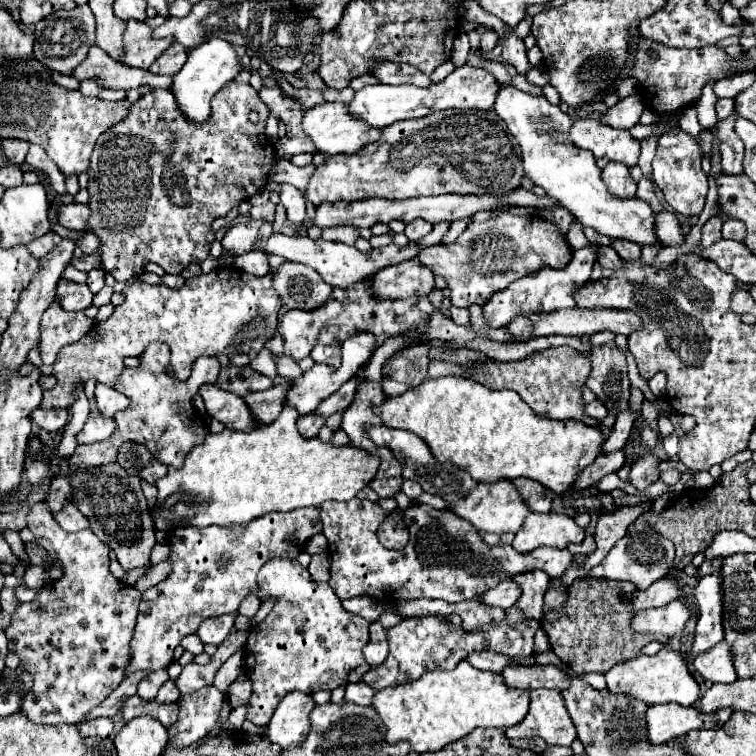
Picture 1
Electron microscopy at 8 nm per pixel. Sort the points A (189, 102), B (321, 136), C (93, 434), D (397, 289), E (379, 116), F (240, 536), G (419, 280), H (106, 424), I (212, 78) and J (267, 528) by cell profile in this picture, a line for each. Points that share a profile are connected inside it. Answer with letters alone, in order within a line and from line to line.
A I
B
C H
D G
E
F J

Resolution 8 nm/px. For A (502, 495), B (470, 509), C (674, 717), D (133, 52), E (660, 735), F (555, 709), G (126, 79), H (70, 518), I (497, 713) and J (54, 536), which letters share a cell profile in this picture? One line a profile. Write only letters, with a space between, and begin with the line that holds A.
A B
C E
D
F
G
H
I
J

